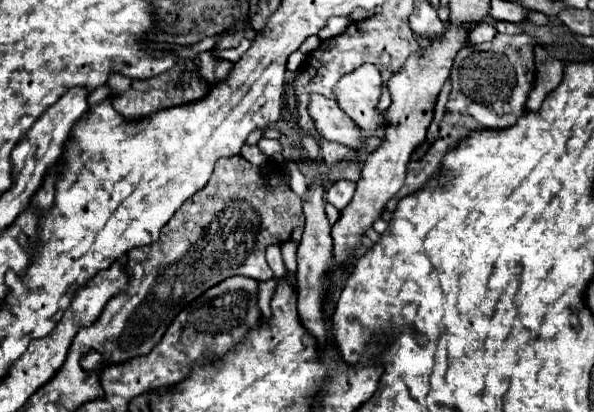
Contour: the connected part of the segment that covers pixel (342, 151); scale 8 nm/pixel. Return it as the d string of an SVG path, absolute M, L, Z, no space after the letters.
M319 138L319 146L321 146L321 154L323 154L327 166L333 166L339 158L349 157L355 159L357 157L354 150L341 144L335 144L335 142L327 142L323 138Z

